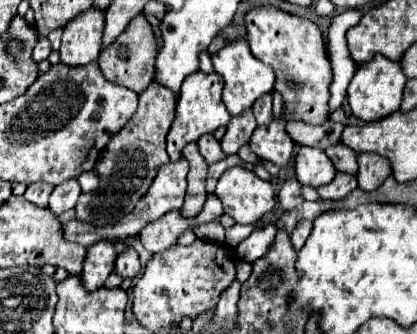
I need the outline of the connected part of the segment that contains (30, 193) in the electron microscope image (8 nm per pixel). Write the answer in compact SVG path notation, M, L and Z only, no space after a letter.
M36 183L30 185L24 193L24 197L28 197L28 201L36 203L36 205L48 205L48 197L54 191L54 185L44 185L44 183Z

